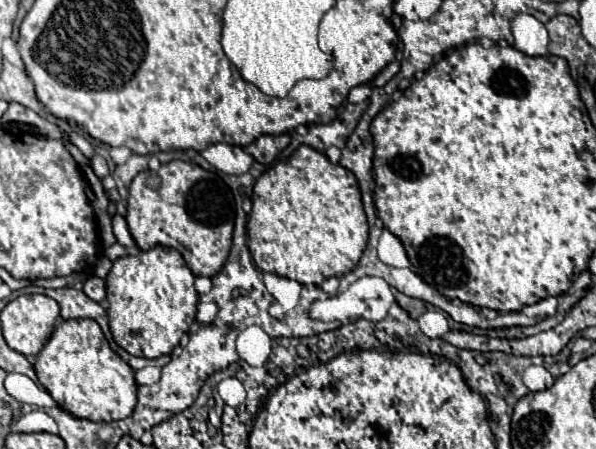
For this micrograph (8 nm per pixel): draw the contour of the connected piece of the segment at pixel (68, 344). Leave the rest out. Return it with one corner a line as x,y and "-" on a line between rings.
70,319
58,323
36,355
34,371
40,385
52,395
58,407
72,417
110,423
126,419
136,407
138,385
134,381
134,371
110,349
98,323
92,319

